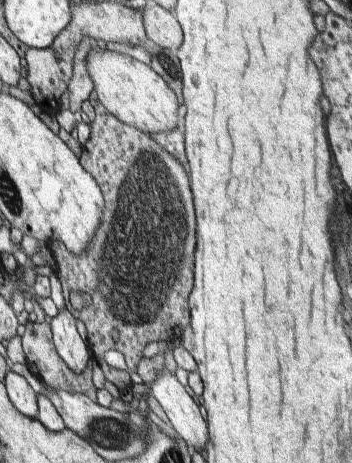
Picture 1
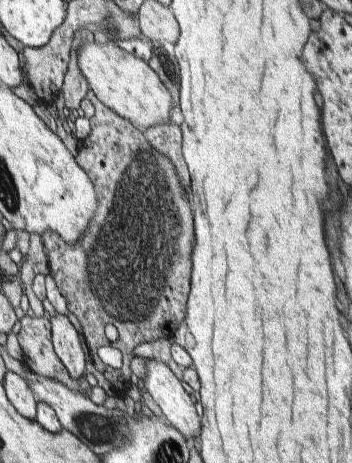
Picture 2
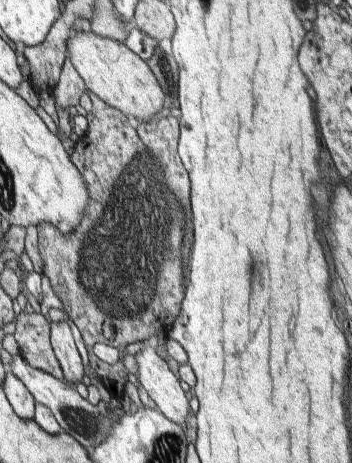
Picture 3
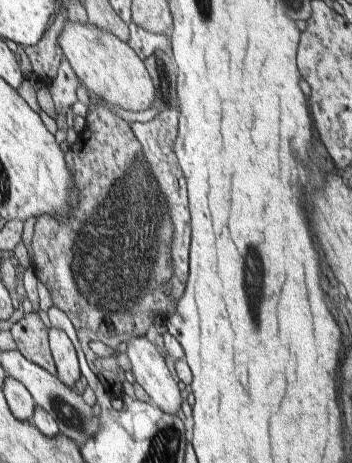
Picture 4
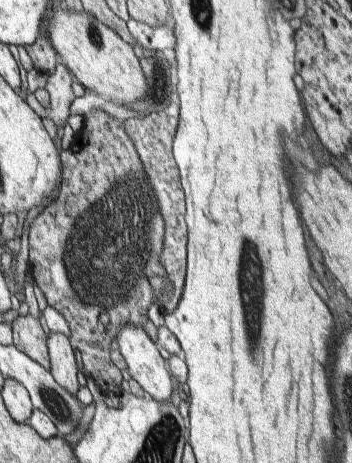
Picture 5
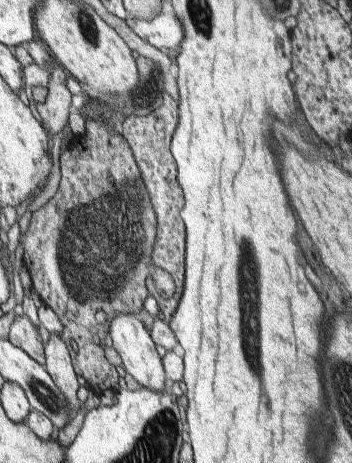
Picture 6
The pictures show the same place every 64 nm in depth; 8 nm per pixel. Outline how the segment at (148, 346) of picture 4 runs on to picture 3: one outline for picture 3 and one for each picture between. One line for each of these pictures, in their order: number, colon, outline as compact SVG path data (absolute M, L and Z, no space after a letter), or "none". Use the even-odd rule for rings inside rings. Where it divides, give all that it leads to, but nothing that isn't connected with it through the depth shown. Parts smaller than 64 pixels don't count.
3: M145 342L141 344L143 348L131 358L137 366L137 382L143 386L163 416L177 426L183 426L189 406L177 378L171 374L165 360L155 354L155 348L149 348Z

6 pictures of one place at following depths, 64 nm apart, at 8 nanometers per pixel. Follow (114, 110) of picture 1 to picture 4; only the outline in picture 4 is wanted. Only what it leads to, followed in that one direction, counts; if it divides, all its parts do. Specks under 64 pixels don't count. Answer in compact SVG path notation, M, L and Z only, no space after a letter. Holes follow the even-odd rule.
M67 18L57 36L57 44L63 50L63 58L69 62L81 86L99 100L115 104L123 110L145 110L155 98L159 98L157 86L149 78L143 60L139 60L133 54L133 48L129 48L129 44L121 42L117 36L89 22L81 24L81 22L71 22Z

